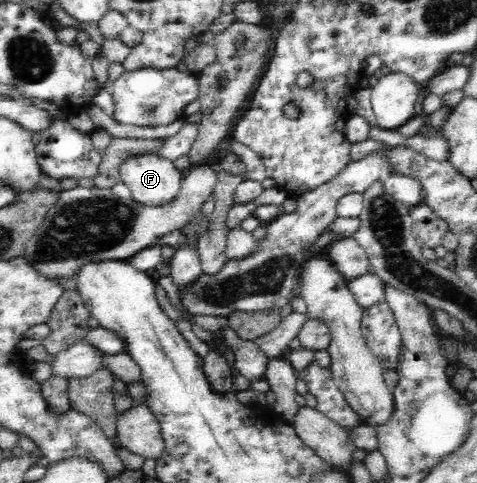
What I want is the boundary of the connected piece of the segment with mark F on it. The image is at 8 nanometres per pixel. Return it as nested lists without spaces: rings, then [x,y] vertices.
[[[150,153],[132,157],[120,164],[121,181],[131,190],[131,196],[140,204],[147,207],[164,207],[176,200],[181,192],[184,172],[176,169],[174,162],[159,157],[157,153]]]

